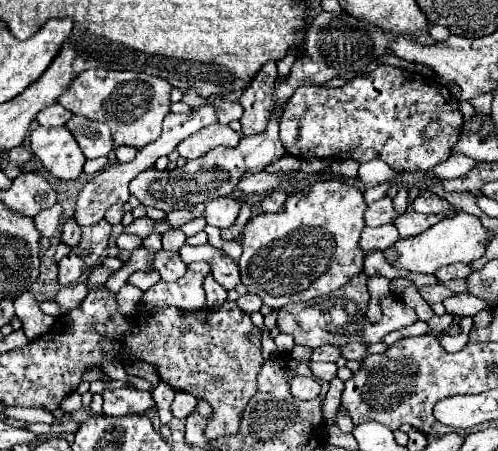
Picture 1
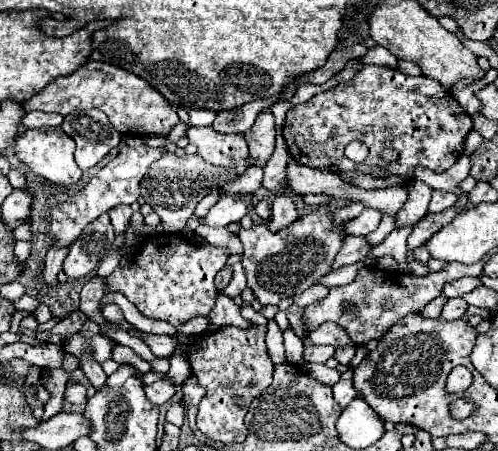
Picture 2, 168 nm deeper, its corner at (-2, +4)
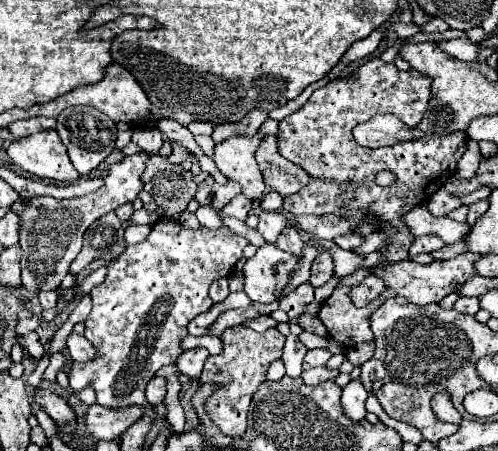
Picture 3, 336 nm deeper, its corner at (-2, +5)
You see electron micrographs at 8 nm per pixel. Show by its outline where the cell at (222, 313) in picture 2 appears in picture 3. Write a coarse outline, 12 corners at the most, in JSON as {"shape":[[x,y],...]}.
{"shape":[[271,316],[245,320],[243,326],[265,332],[277,322]]}

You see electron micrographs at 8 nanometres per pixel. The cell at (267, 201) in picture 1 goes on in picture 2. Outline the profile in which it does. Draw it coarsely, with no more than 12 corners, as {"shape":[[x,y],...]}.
{"shape":[[277,195],[269,231],[281,231],[297,219],[291,195]]}

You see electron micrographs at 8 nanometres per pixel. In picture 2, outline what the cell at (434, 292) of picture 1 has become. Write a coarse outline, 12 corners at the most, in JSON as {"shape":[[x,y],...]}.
{"shape":[[461,277],[447,283],[445,297],[463,297],[481,285],[479,277]]}

